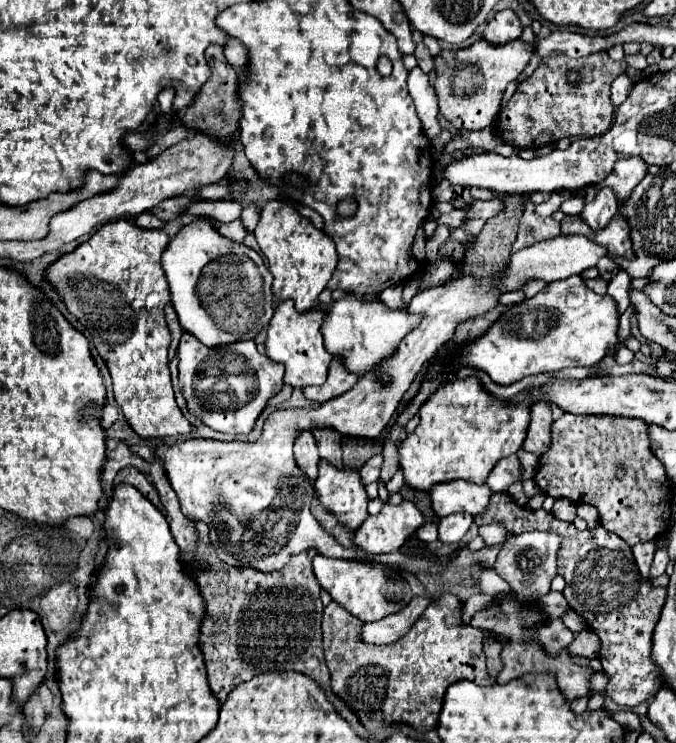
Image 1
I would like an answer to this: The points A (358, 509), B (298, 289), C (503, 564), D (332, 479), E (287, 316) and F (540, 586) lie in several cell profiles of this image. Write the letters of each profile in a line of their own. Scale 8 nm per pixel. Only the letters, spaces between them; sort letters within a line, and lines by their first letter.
A D
B
C F
E

